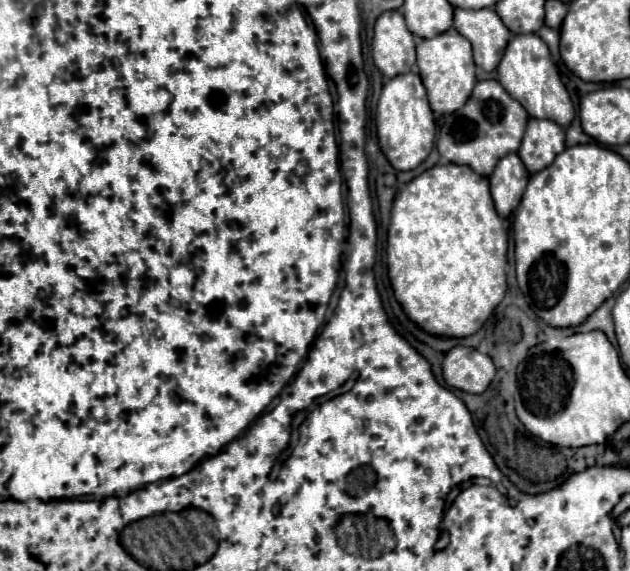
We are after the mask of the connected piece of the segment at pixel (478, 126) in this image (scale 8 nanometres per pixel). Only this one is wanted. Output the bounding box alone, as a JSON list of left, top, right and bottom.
[437,81,529,177]

